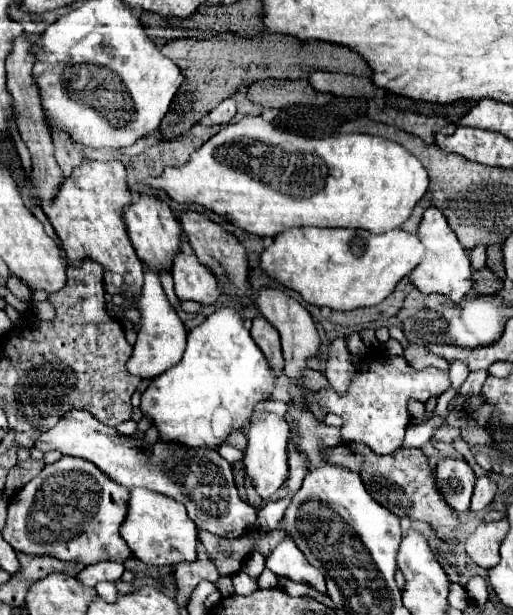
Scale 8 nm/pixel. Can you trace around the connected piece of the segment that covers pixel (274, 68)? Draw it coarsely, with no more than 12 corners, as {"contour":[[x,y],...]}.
{"contour":[[286,35],[176,39],[184,81],[158,127],[196,125],[240,85],[312,71],[370,77],[358,53]]}

